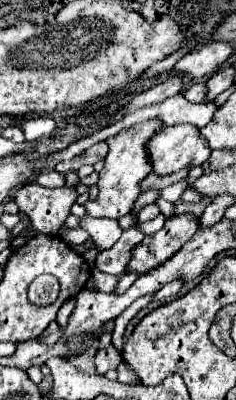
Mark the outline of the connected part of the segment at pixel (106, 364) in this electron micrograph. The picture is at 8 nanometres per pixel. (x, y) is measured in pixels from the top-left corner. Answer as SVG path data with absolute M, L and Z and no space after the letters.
M109 345L103 350L99 350L95 357L96 371L100 375L105 375L109 370L116 370L122 360L121 353L114 345Z

